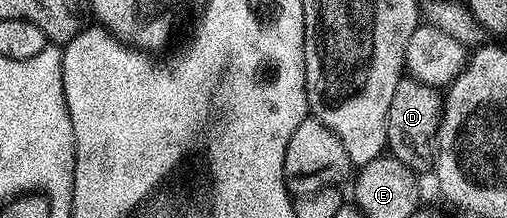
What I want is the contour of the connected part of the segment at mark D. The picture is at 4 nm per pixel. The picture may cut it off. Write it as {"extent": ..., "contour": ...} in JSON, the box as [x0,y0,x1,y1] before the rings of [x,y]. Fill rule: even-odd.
{"extent":[387,77,444,173],"contour":[[[410,77],[400,79],[397,89],[393,89],[387,114],[387,151],[416,173],[434,168],[443,100],[444,96],[436,88]]]}

